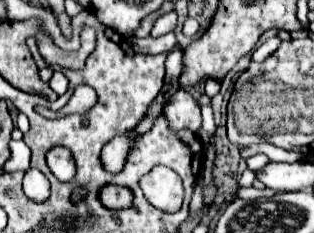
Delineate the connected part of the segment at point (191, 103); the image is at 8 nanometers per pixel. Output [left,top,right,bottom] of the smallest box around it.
[166,89,202,133]

